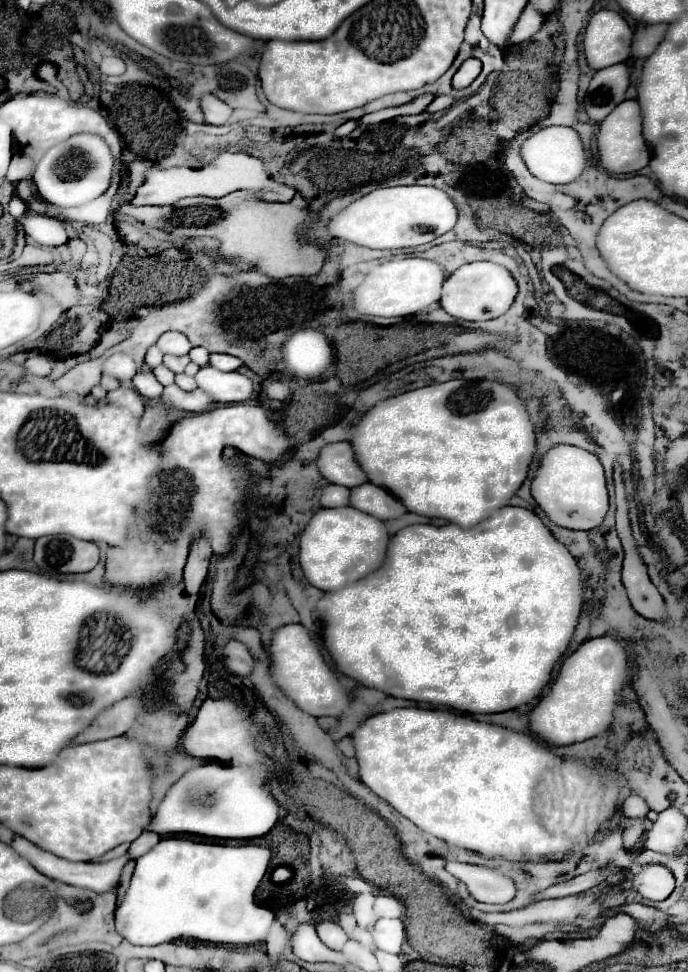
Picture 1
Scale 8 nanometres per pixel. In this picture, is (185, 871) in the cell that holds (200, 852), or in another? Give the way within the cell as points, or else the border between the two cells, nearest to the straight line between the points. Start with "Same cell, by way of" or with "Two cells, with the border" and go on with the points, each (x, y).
Same cell, by way of (186, 870)

